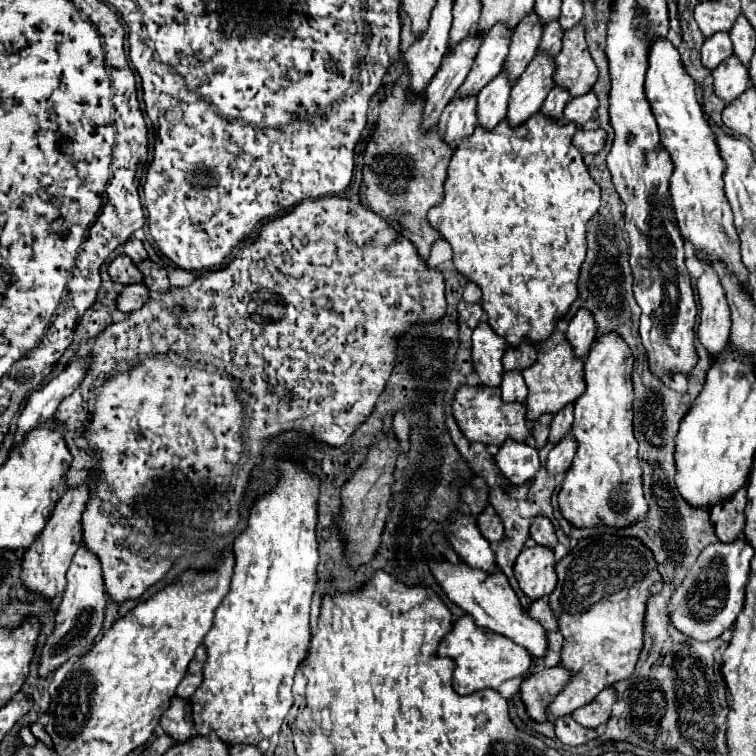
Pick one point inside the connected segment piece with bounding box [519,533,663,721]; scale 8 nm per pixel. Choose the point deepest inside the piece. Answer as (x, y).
(602, 587)

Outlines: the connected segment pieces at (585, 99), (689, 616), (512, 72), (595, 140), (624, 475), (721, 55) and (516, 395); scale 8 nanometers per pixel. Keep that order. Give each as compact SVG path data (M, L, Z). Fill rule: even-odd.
M587 93L587 95L581 95L581 97L575 97L567 103L565 111L563 111L563 119L567 123L575 123L577 127L583 127L587 121L591 121L591 117L595 115L597 111L597 97L593 93Z
M737 539L735 543L717 541L707 545L667 603L671 625L695 641L717 639L723 635L723 631L733 627L743 609L743 587L747 583L751 557L753 549L749 543L745 543L745 539Z
M535 13L527 15L527 19L523 19L519 27L515 27L507 59L503 63L503 71L507 75L509 85L515 85L515 81L525 71L527 63L535 57L541 35L543 35L543 25L539 23Z
M579 129L575 135L573 135L573 145L583 153L599 153L603 147L605 147L605 131L603 129L591 129L591 131L585 131L585 129Z
M583 309L571 319L565 337L579 359L589 355L583 363L585 393L575 401L575 421L571 427L577 451L557 497L561 515L577 529L599 525L623 529L635 525L647 515L649 505L643 495L637 441L633 437L631 349L617 335L605 335L595 341L595 323L591 323L591 315Z
M727 33L705 39L701 47L701 63L707 69L715 69L719 63L723 63L731 55L733 55L733 47L731 47L731 39Z
M507 371L501 383L501 399L507 403L513 403L513 401L523 403L525 397L527 397L527 387L525 387L523 375L519 371Z

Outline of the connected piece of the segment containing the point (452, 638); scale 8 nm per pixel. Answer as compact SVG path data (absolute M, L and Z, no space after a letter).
M463 615L453 621L451 631L441 639L437 647L437 657L449 657L455 663L453 669L453 689L459 695L469 695L479 689L497 689L503 681L523 677L531 667L531 657L527 649L515 645L503 635L495 635L483 627L477 627L471 615Z

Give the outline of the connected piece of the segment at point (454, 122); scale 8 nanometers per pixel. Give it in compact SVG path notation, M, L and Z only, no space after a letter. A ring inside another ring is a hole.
M475 97L471 99L453 99L441 113L437 123L441 139L457 149L459 143L473 135L475 129Z

